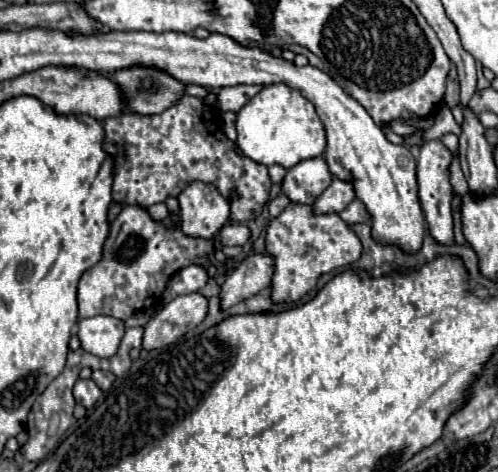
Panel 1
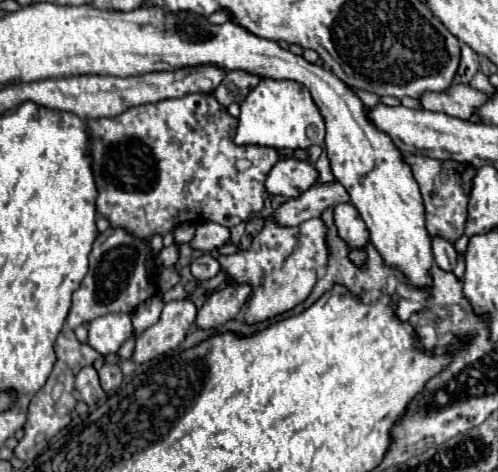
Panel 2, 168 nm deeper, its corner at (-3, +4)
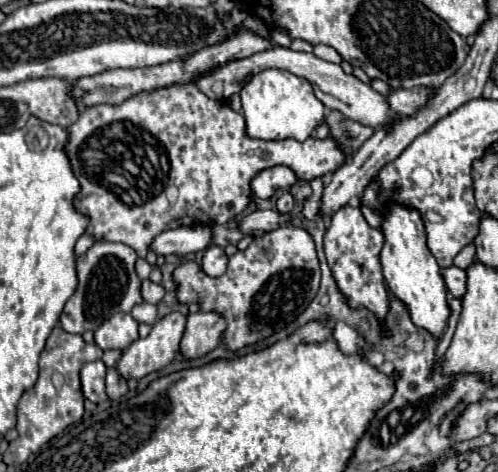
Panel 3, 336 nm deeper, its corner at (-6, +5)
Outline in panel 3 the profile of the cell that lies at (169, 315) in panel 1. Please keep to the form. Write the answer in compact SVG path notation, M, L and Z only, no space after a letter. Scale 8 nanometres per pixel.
M171 313L159 319L145 339L137 339L127 347L115 365L115 371L125 379L141 379L153 371L167 367L179 351L179 341L185 331L187 317Z

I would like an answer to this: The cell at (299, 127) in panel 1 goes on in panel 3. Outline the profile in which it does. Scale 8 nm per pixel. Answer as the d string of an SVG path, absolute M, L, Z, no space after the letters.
M265 69L257 75L251 75L251 79L239 91L239 97L241 97L241 103L243 103L247 133L251 137L257 137L257 139L287 139L287 137L293 137L297 141L305 141L313 133L313 129L323 121L323 115L325 115L325 105L315 97L311 83L303 77L297 77L297 75L293 75L289 71L281 71L281 69Z

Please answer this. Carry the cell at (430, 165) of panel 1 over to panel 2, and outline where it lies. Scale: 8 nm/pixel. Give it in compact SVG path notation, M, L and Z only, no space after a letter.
M432 236L432 252L434 252L434 262L442 270L454 270L456 256L458 256L454 242L448 242L448 238L442 236Z

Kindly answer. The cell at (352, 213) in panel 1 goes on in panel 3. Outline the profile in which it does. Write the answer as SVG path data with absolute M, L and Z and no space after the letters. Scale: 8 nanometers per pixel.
M343 207L331 217L331 225L323 237L323 249L343 299L351 309L367 309L371 311L381 323L389 313L389 293L383 283L383 271L379 253L383 247L383 233L369 227L359 207Z

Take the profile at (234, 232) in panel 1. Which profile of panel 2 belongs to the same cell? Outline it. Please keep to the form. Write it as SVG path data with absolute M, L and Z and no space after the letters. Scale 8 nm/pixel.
M200 222L196 228L196 236L192 238L192 246L204 252L212 252L212 248L220 248L230 240L230 230L216 222Z

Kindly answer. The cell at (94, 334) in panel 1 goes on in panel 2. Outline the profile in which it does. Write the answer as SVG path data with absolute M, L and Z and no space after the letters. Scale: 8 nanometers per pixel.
M104 314L88 324L88 344L100 354L118 352L132 332L134 328L128 314Z

